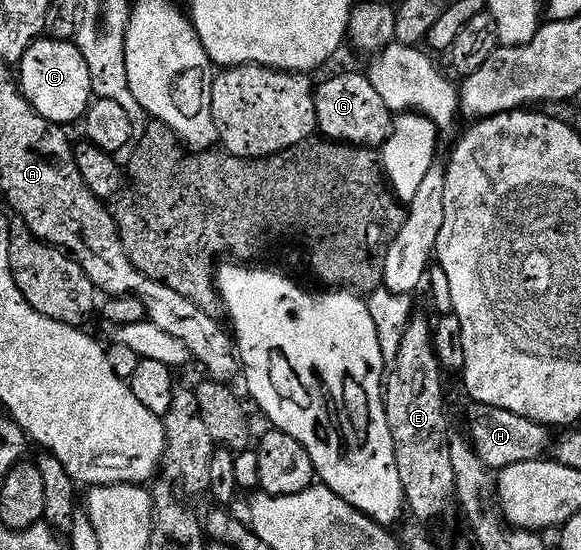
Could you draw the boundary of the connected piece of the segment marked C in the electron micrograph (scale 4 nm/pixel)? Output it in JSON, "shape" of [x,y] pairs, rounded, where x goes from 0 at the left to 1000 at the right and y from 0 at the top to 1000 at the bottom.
{"shape":[[[69,67],[38,100],[28,122],[33,164],[59,202],[90,227],[115,227],[146,211],[160,182],[155,127],[134,82],[122,73]]]}

